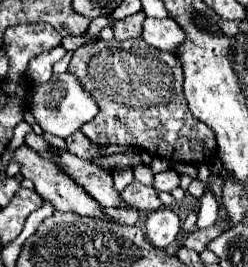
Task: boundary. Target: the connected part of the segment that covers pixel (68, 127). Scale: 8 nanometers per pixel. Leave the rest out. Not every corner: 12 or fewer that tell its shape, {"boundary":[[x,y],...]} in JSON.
{"boundary":[[68,72],[34,86],[28,106],[44,134],[68,138],[96,102]]}

